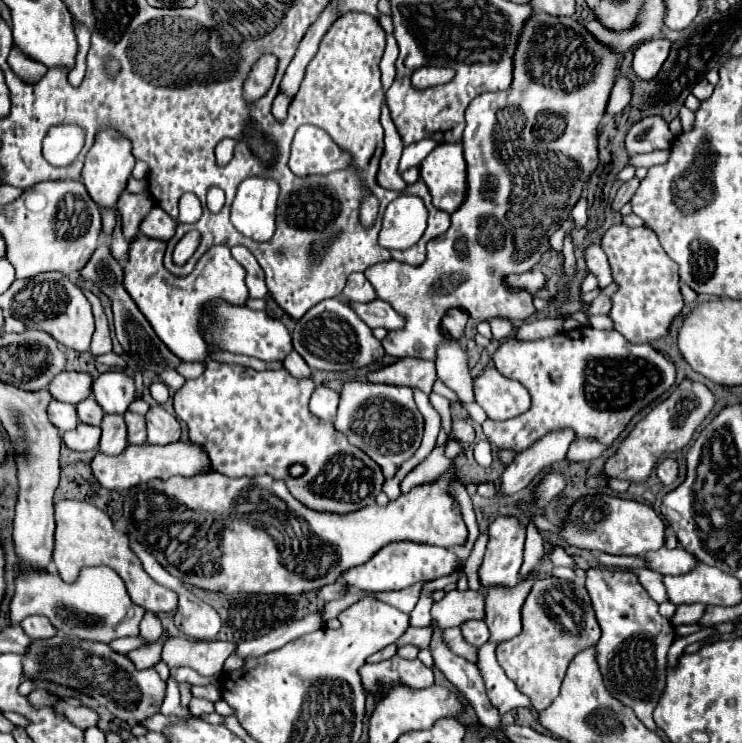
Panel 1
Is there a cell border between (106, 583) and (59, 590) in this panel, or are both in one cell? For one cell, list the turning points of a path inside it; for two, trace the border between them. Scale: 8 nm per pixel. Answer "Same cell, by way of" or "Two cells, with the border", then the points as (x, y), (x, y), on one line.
Same cell, by way of (83, 591)

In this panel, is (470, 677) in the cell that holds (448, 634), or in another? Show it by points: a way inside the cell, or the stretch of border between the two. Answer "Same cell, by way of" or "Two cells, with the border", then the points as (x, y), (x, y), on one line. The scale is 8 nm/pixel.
Two cells, with the border (441, 630), (443, 643), (453, 653), (477, 664)

